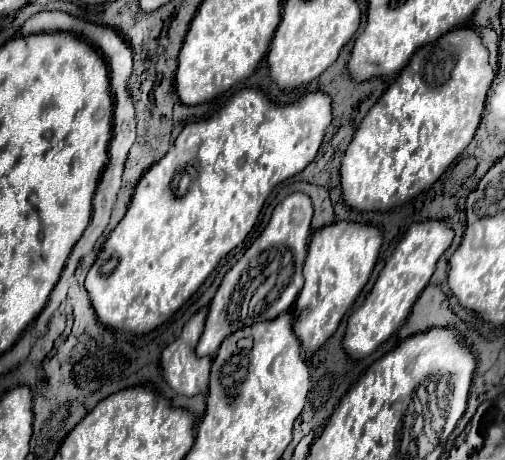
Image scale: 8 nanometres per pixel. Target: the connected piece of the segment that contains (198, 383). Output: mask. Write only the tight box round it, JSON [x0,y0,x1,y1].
[160,308,212,398]

